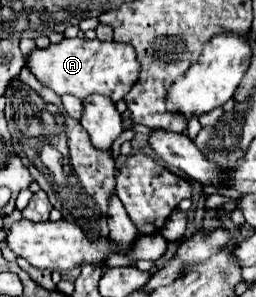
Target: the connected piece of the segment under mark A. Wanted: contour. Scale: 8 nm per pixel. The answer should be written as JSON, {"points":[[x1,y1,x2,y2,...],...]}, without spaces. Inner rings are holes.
{"points":[[84,36,64,38,62,42,50,44,48,48,34,48,26,56,26,66,40,80,40,84,54,90,58,96,72,94,80,100,86,100,92,94,102,94,112,102,120,102,124,98,140,72,140,64,128,44,102,42,98,38,88,40]]}

